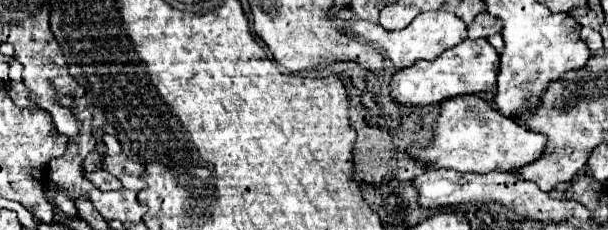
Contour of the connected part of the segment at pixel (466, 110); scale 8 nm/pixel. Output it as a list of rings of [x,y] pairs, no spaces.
[[[457,96],[439,104],[441,114],[437,116],[437,128],[433,130],[433,142],[429,148],[419,150],[411,144],[413,158],[433,164],[435,168],[453,168],[459,172],[511,172],[533,164],[545,150],[545,136],[537,134],[519,122],[501,116],[495,108],[477,96]]]

